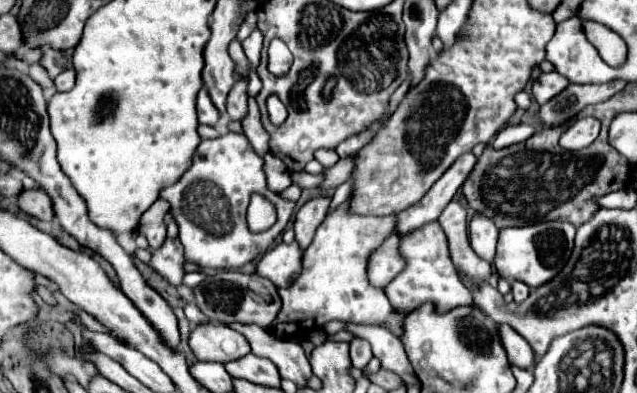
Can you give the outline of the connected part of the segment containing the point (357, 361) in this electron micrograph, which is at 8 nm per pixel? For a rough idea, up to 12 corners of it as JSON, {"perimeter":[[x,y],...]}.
{"perimeter":[[354,337],[350,359],[356,369],[372,359],[370,343]]}

